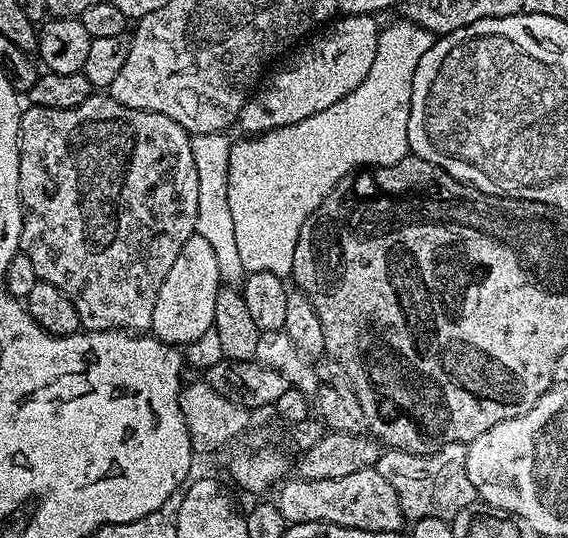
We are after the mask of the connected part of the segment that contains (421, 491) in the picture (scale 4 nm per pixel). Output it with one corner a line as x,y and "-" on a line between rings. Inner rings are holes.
465,444
445,445
429,457
387,448
380,455
376,468
380,475
384,475
384,479
388,479
388,483
392,483
400,499
403,516
411,522
425,517
450,521
460,511
464,511
464,507
475,504
472,479
468,479

